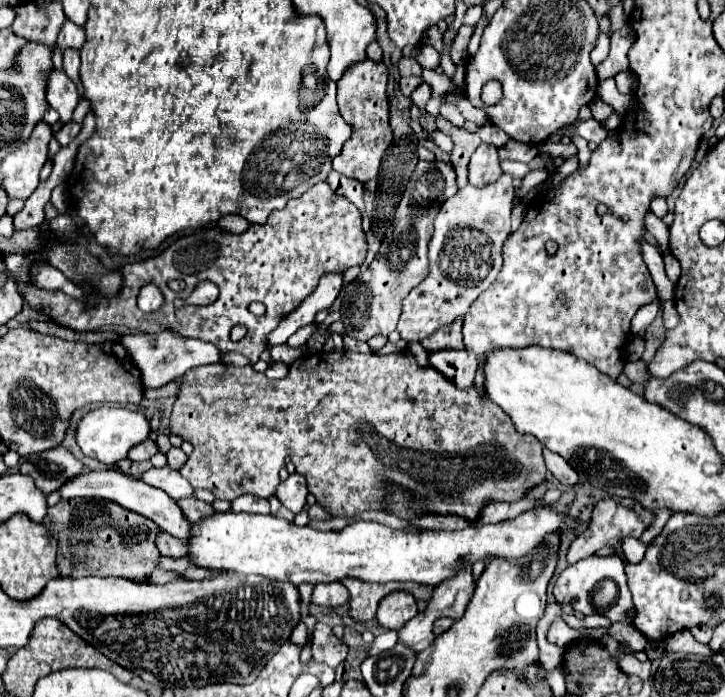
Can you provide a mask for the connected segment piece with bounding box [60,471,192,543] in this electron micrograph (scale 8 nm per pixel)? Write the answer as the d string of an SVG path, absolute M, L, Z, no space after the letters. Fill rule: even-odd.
M88 471L78 475L76 479L68 481L64 487L60 487L60 493L64 499L72 499L72 497L98 497L98 499L110 499L114 503L120 503L122 507L128 507L134 513L140 513L148 519L152 519L162 531L170 533L172 537L188 543L188 535L190 535L190 527L192 523L188 523L188 519L184 519L184 513L180 511L178 503L174 499L170 499L164 491L146 485L140 479L128 477L120 471Z

